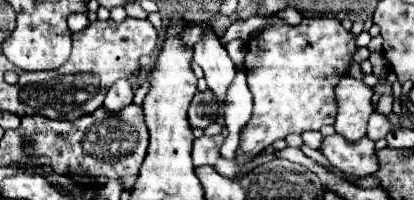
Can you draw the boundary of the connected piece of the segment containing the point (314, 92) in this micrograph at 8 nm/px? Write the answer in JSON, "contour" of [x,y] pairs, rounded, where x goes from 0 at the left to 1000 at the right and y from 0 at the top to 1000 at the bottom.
{"contour":[[[804,85],[732,95],[717,135],[659,105],[611,185],[597,235],[592,365],[616,525],[601,615],[577,665],[577,775],[606,795],[664,695],[804,625],[814,575],[804,445],[838,365],[857,255],[853,175]]]}

